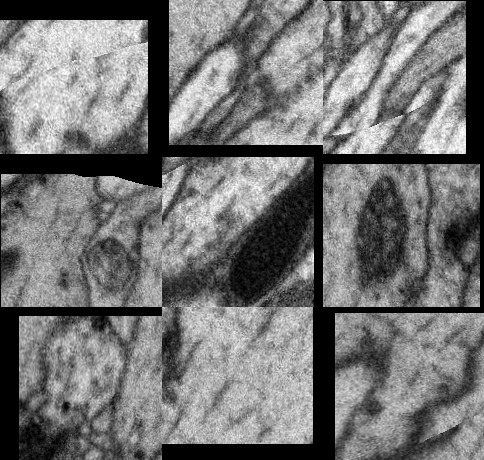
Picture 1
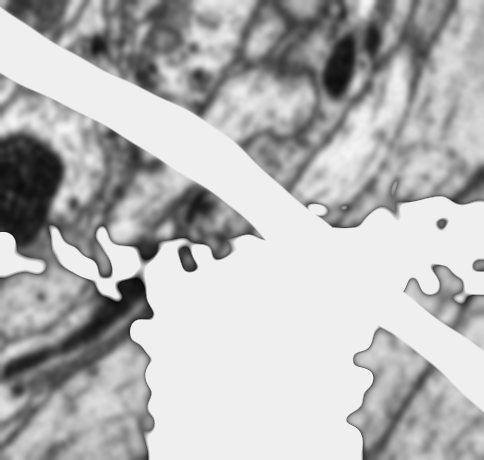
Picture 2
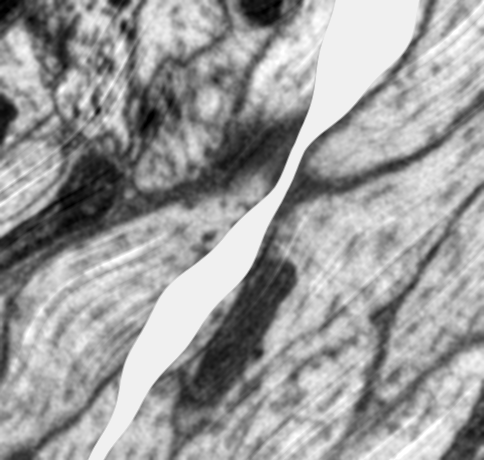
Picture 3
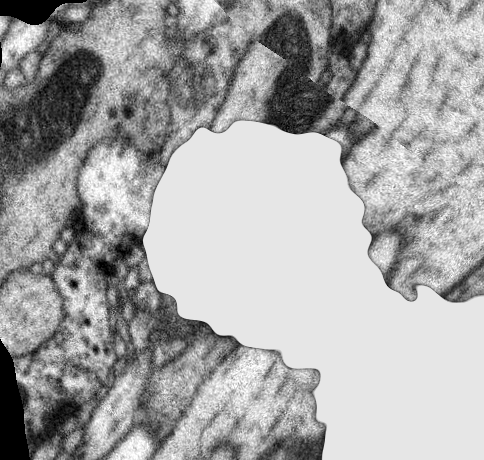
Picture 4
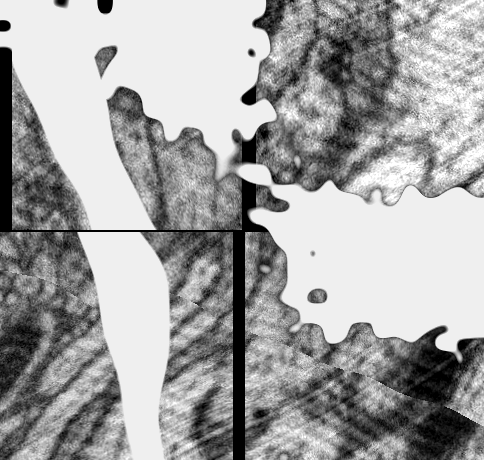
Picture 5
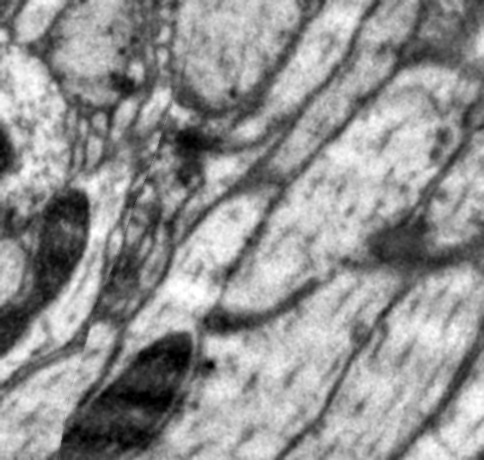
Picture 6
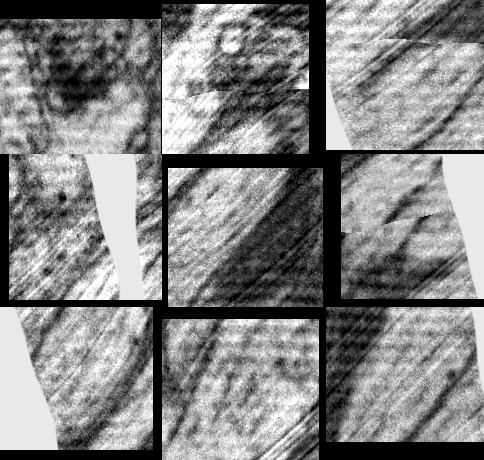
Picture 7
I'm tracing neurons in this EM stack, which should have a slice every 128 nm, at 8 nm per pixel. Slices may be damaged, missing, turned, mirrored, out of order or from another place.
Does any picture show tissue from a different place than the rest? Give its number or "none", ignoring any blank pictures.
none

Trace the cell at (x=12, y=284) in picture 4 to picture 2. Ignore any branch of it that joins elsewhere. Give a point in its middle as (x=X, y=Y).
(x=32, y=298)

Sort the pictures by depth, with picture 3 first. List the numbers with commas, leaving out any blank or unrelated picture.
3, 2, 7, 6, 5, 1, 4

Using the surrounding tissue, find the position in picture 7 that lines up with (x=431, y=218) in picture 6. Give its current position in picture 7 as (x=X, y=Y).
(x=471, y=52)

